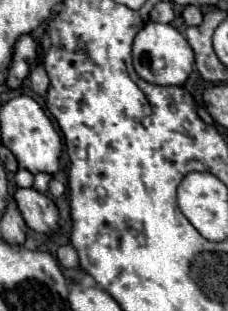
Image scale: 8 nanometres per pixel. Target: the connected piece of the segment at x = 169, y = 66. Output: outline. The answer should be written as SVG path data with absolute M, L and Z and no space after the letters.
M149 21L135 37L133 67L149 83L155 85L183 85L193 69L193 51L187 39L171 25Z

